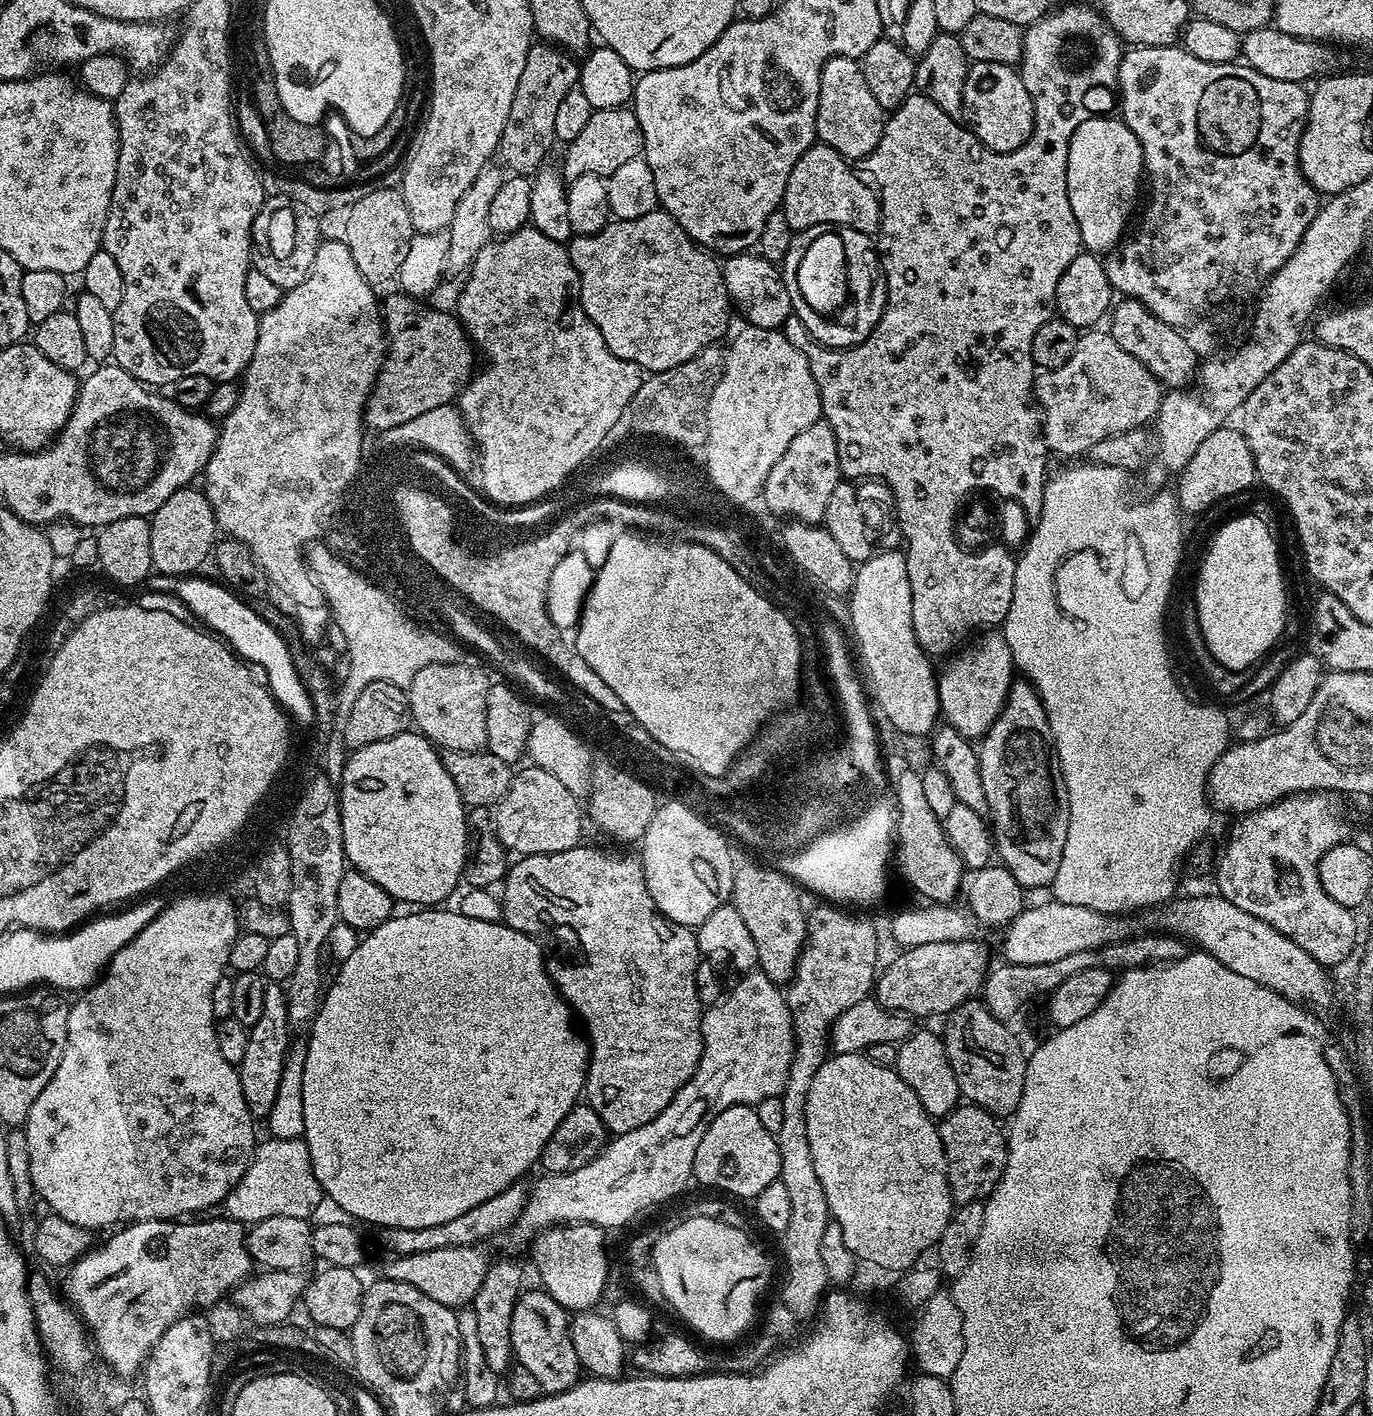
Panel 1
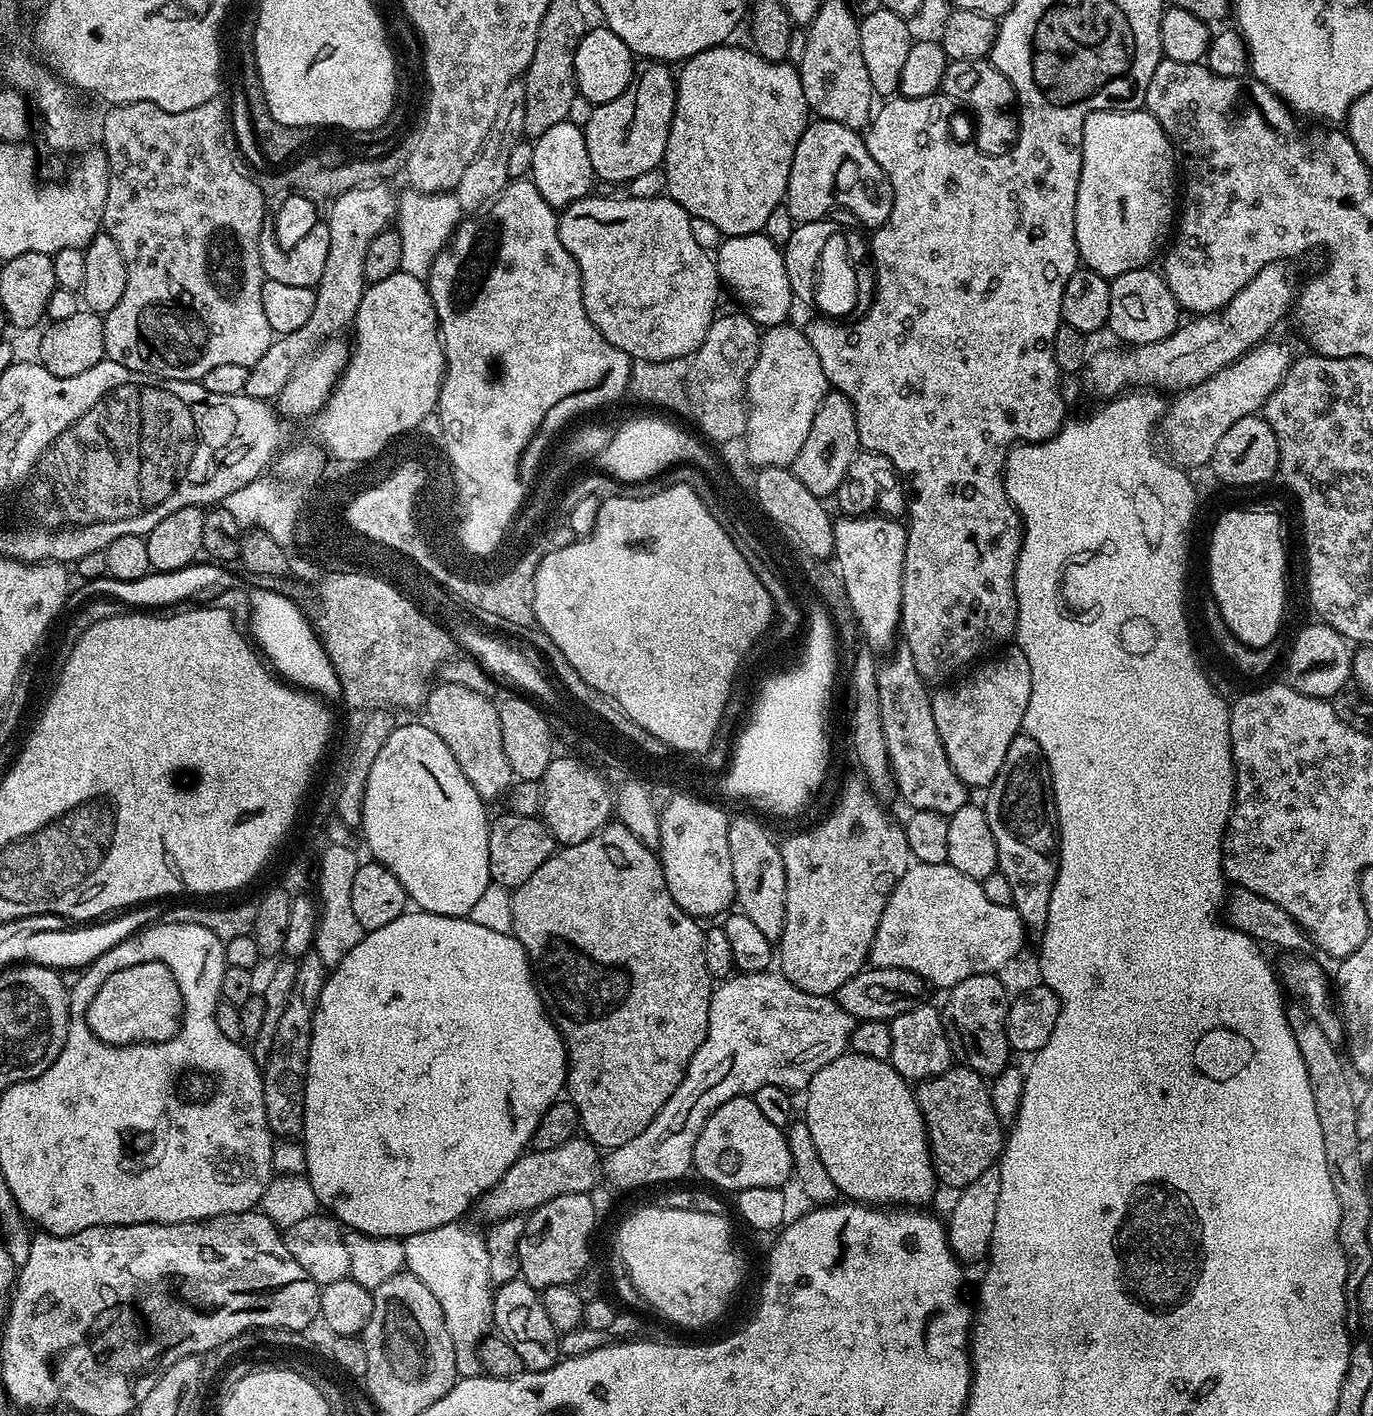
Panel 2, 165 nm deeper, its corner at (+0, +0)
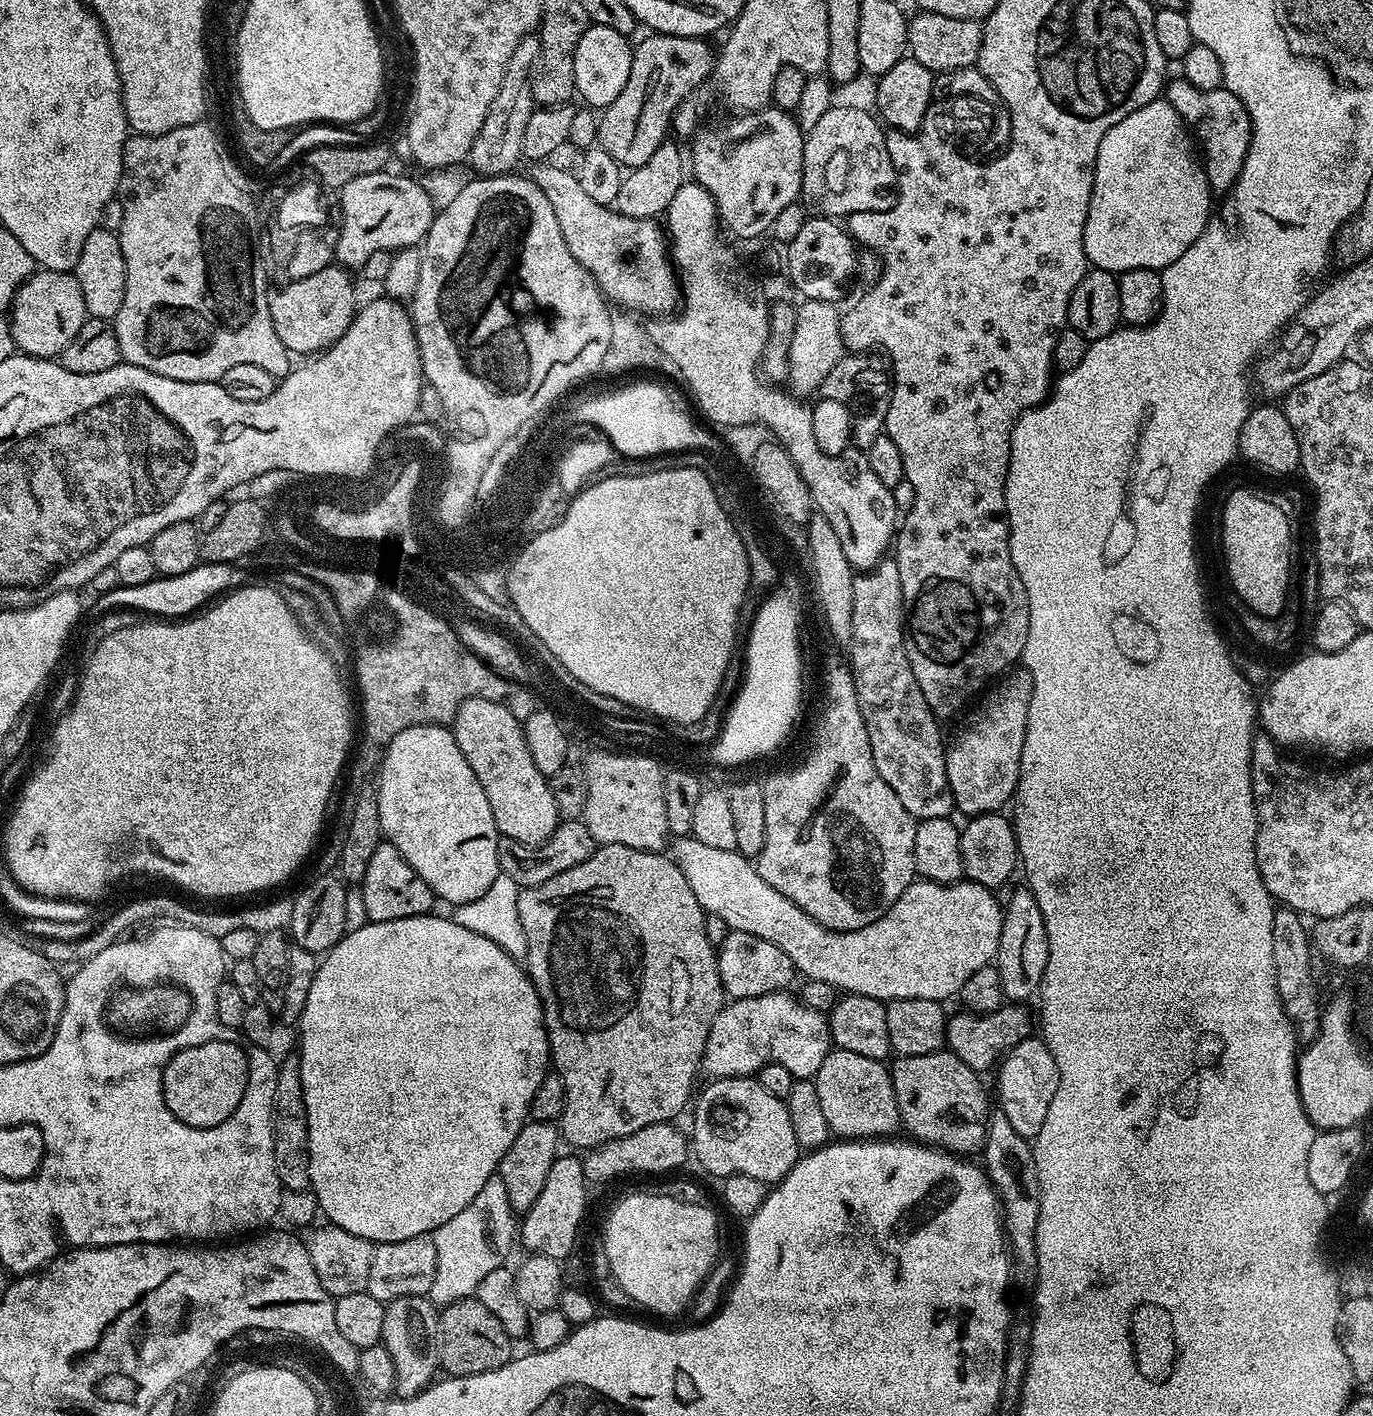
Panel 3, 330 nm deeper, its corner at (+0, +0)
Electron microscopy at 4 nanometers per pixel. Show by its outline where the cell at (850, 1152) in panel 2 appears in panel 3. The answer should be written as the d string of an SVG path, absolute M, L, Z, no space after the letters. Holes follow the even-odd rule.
M836 1048L818 1066L814 1083L819 1105L826 1118L831 1135L836 1138L862 1140L888 1138L895 1128L901 1127L898 1102L894 1098L892 1074L883 1063L862 1054L850 1054L850 1050Z

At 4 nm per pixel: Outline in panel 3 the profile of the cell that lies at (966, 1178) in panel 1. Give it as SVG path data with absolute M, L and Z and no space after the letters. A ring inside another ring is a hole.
M941 1050L934 1054L918 1054L917 1056L902 1056L895 1061L896 1065L891 1065L892 1085L894 1086L894 1098L898 1102L898 1114L900 1122L905 1132L913 1141L927 1144L933 1148L940 1148L943 1152L954 1152L958 1156L965 1158L971 1157L971 1152L979 1153L984 1146L984 1140L988 1136L988 1118L990 1115L990 1107L988 1108L988 1092L984 1089L981 1073L970 1070L970 1066L966 1066L966 1062L962 1062L962 1058L958 1058L953 1052Z

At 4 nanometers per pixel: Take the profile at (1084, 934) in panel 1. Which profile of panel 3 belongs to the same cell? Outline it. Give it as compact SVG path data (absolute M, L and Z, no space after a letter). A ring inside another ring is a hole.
M689 834L678 836L671 841L670 855L677 866L686 874L694 898L704 907L708 916L717 916L726 922L729 930L754 934L774 942L786 958L796 967L804 980L830 982L841 993L853 996L869 996L875 1000L905 1000L906 998L926 998L948 1002L959 993L961 986L982 966L992 964L998 950L998 938L1002 934L1004 914L1002 905L997 902L993 889L984 888L967 878L961 878L955 884L939 884L933 880L917 878L902 893L898 902L882 914L870 926L862 926L849 932L835 932L822 926L806 910L802 910L786 894L778 894L762 874L758 874L755 863L749 857L730 850L718 850L718 846L706 846Z

